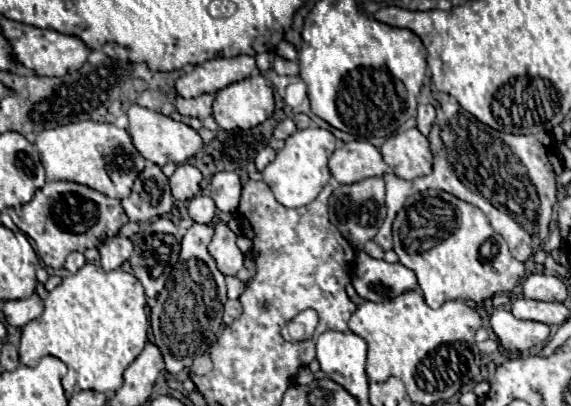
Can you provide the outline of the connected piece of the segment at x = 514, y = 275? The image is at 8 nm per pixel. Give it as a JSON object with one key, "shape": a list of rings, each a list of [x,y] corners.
{"shape":[[[428,191],[428,201],[424,193],[416,193],[406,199],[404,207],[398,211],[392,227],[394,251],[400,263],[416,273],[418,287],[424,295],[428,307],[438,309],[448,299],[470,299],[486,301],[496,293],[508,293],[524,277],[524,263],[516,261],[508,251],[508,245],[500,233],[494,231],[488,217],[474,205],[460,201],[458,197],[444,191]]]}

